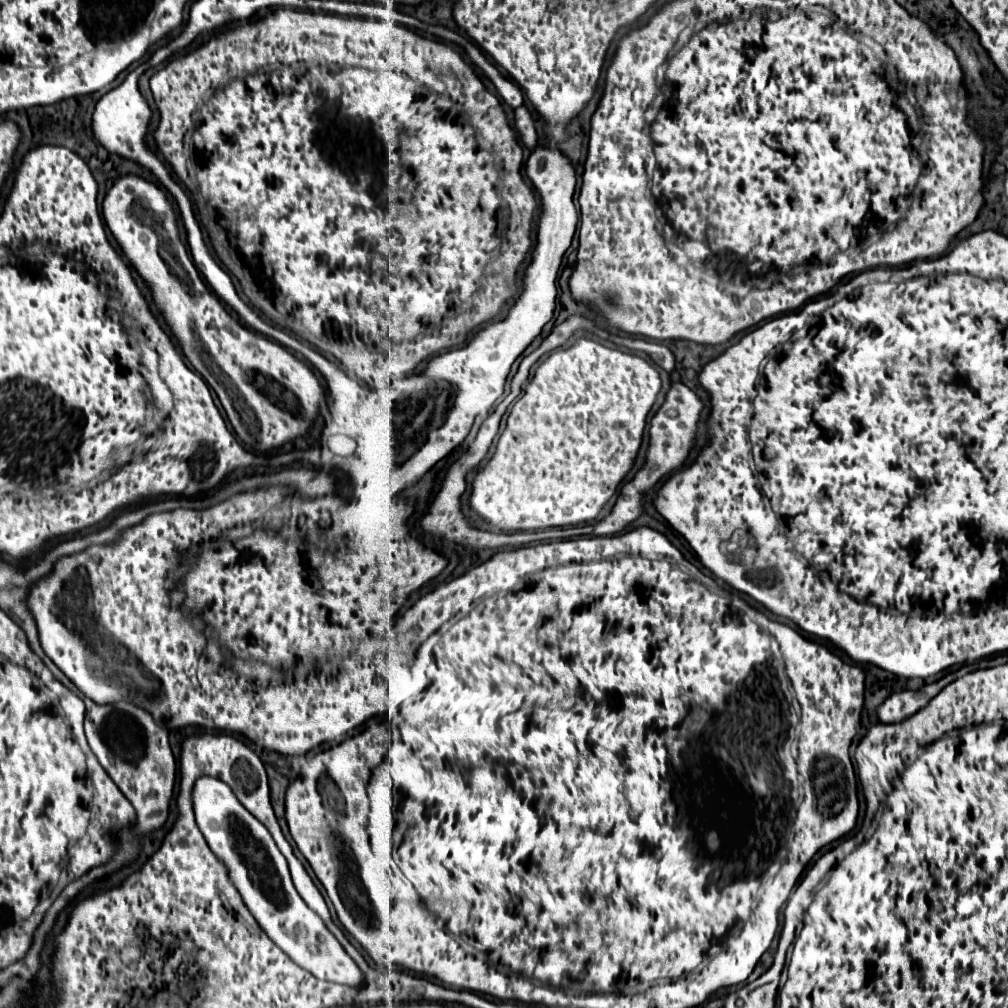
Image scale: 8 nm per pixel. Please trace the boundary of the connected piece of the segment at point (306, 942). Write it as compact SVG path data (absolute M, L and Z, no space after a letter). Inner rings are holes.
M200 778L194 786L192 800L200 832L204 834L216 858L226 866L234 888L240 892L246 908L252 912L260 928L298 966L312 972L316 978L346 986L360 986L364 974L344 952L340 942L330 934L322 918L300 898L292 884L286 858L278 850L264 824L258 822L244 806L240 806L232 790L218 778Z

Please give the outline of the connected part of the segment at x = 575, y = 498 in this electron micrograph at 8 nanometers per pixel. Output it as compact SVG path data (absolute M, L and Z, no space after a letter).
M586 338L568 350L558 348L536 368L532 382L514 402L494 456L474 478L472 508L502 530L544 530L592 522L632 468L646 416L660 388L658 370L636 354L614 352Z

